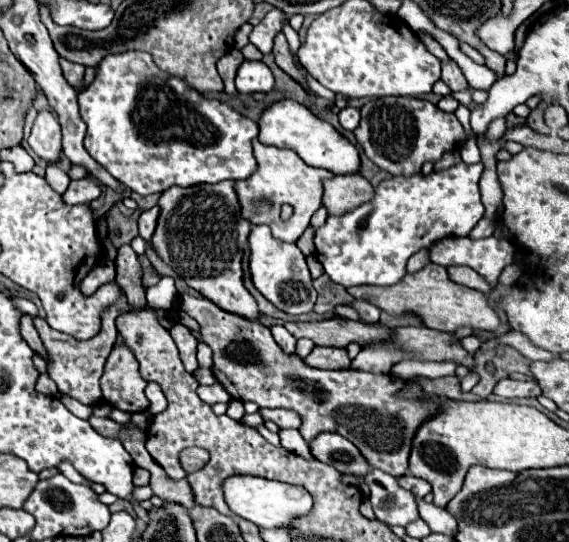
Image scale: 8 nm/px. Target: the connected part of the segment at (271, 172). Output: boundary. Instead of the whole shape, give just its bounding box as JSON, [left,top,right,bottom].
[234,138,334,242]

